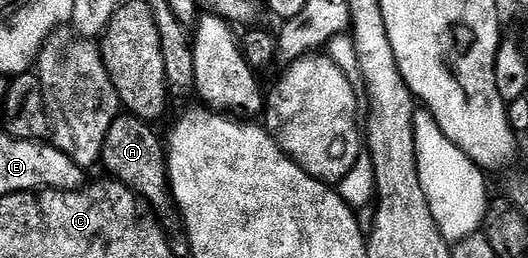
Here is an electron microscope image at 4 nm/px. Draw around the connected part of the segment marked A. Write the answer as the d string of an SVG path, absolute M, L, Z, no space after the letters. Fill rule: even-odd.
M132 115L118 116L105 140L101 161L114 173L112 176L120 184L128 185L146 202L149 200L157 208L155 210L156 216L164 219L164 217L174 216L175 213L175 202L169 187L167 153L163 148L162 138L160 141L145 125L148 124L144 120Z

